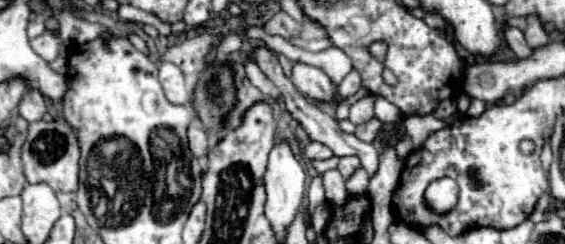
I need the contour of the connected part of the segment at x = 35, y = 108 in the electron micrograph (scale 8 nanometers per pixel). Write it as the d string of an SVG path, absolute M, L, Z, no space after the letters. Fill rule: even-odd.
M29 89L19 103L19 115L27 121L39 121L47 111L45 97L37 89Z

